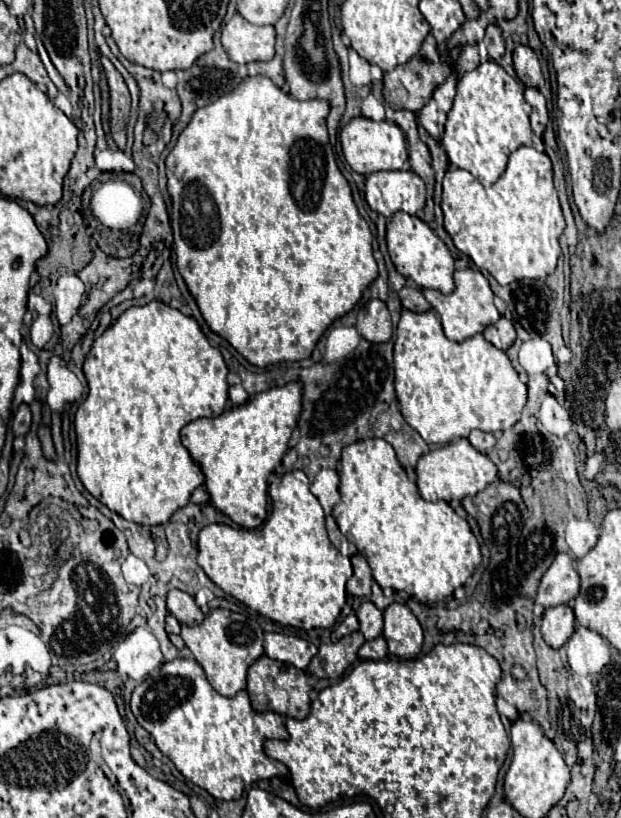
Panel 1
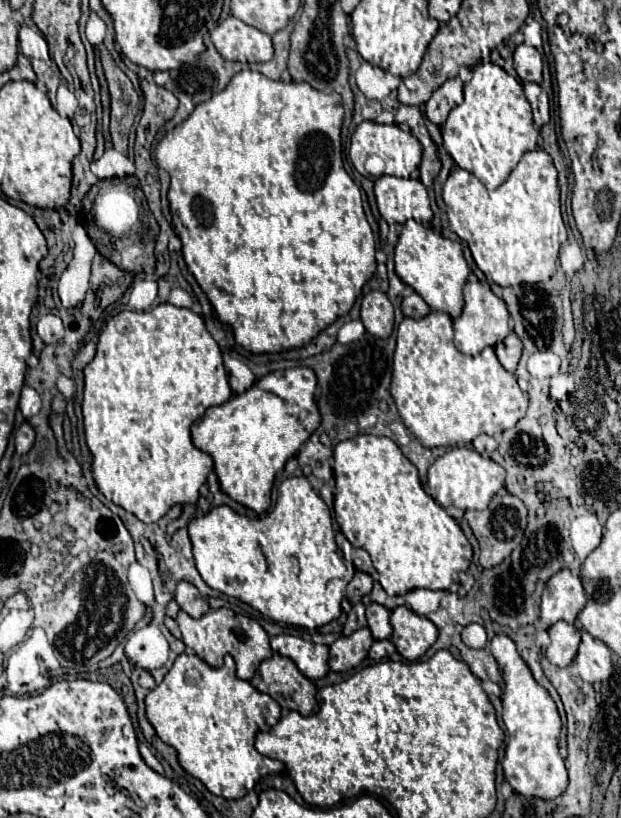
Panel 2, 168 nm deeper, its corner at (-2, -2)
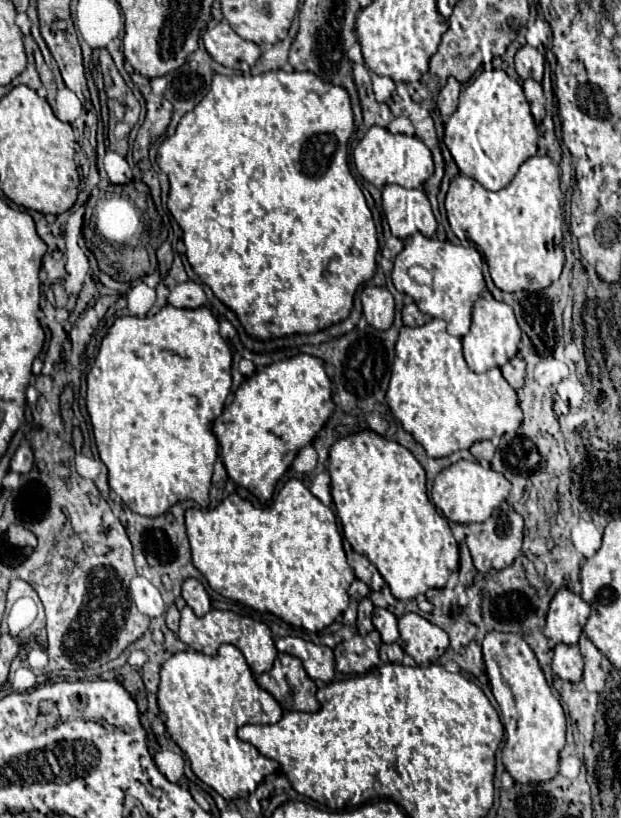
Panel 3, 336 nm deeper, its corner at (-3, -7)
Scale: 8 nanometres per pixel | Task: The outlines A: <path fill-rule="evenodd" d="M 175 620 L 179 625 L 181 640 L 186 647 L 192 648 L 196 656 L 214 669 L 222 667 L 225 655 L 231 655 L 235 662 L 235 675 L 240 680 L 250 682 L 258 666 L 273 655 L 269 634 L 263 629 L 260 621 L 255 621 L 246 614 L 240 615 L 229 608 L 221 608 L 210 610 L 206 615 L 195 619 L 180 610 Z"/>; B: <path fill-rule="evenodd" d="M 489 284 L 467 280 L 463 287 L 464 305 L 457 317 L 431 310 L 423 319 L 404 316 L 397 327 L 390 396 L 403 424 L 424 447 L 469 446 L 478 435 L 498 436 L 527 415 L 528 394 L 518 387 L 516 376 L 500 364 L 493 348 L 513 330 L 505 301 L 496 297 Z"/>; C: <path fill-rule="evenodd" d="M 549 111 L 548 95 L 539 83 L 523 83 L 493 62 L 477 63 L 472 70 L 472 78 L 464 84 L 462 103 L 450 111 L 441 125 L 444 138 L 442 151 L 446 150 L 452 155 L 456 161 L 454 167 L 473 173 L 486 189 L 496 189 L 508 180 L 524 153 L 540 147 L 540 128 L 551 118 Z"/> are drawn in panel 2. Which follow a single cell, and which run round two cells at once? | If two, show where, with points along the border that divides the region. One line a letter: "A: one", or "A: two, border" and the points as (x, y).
A: one
B: two, border (451, 318), (452, 340), (462, 352), (473, 355), (488, 345), (492, 346)
C: two, border (523, 83), (522, 89), (525, 99), (530, 105), (532, 120), (539, 129)

